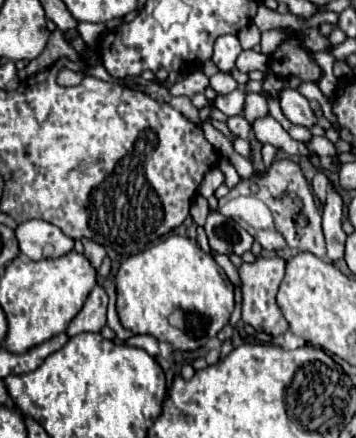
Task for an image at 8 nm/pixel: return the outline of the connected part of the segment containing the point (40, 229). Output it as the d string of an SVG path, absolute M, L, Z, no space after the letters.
M26 220L18 224L16 238L18 238L20 252L26 254L30 260L42 260L44 258L42 248L46 244L54 248L54 254L52 254L54 258L70 252L74 246L74 240L66 238L66 234L58 230L58 226L50 222L42 222L42 220Z

